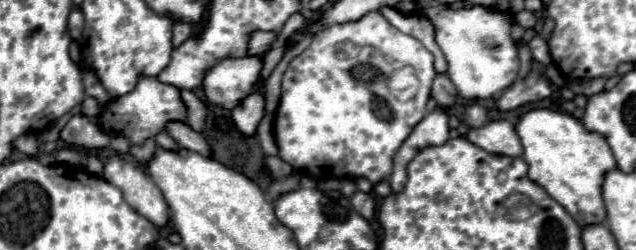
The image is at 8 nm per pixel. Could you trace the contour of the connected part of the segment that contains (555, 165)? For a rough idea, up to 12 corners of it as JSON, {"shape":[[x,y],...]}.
{"shape":[[533,108],[515,124],[527,176],[579,226],[605,220],[603,136]]}

